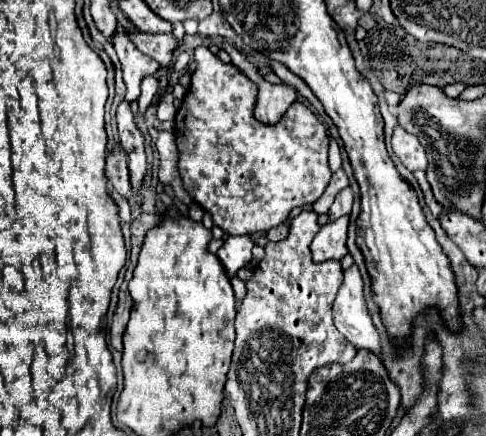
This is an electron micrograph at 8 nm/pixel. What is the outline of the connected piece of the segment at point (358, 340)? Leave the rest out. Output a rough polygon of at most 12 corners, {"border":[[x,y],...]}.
{"border":[[345,270],[333,304],[337,330],[357,350],[379,354],[361,274]]}

